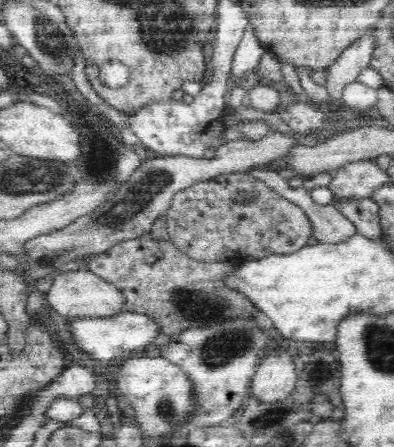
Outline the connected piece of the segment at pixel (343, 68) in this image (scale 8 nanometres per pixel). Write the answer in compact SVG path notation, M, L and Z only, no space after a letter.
M371 26L363 37L345 48L330 69L325 88L335 104L341 103L344 89L356 82L361 70L370 64L375 50L375 37L371 37L372 31L374 30Z

